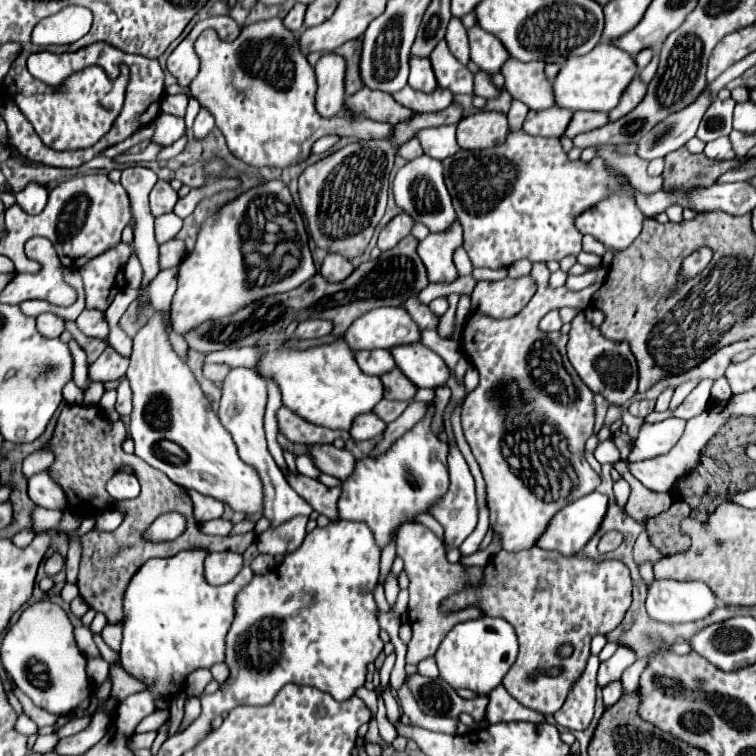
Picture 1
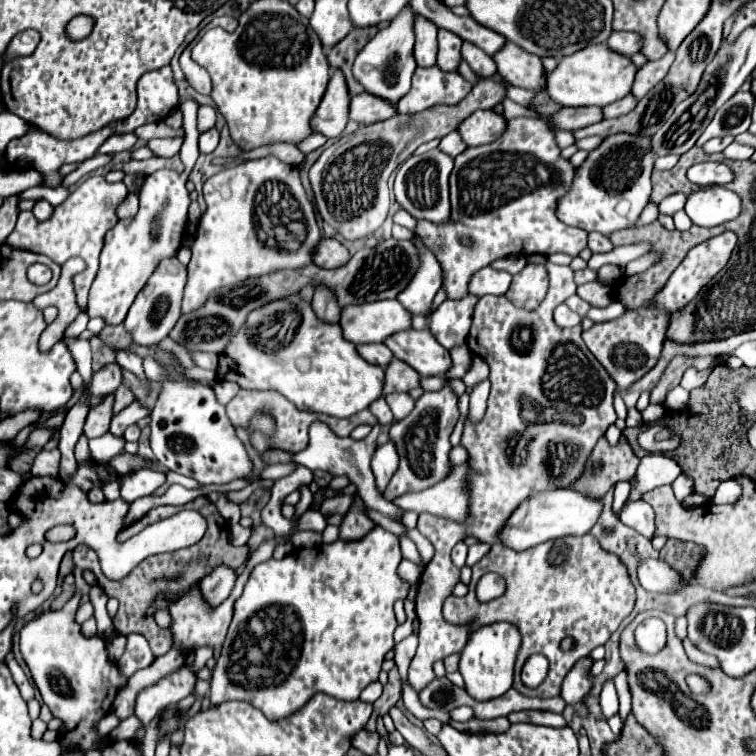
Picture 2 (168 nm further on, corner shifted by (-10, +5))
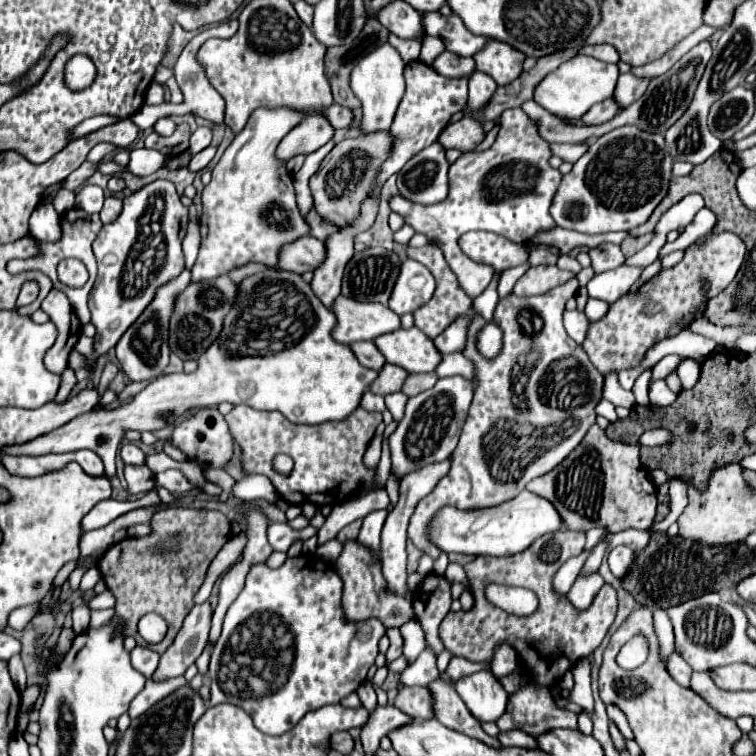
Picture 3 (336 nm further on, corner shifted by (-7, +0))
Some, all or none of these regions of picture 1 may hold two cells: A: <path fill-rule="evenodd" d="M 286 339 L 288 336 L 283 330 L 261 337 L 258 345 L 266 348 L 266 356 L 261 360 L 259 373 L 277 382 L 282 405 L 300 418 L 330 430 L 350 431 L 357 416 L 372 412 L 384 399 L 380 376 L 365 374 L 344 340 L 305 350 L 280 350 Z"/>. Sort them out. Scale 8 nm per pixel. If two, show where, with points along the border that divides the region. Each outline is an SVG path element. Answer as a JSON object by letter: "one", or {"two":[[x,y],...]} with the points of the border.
{"A":"one"}

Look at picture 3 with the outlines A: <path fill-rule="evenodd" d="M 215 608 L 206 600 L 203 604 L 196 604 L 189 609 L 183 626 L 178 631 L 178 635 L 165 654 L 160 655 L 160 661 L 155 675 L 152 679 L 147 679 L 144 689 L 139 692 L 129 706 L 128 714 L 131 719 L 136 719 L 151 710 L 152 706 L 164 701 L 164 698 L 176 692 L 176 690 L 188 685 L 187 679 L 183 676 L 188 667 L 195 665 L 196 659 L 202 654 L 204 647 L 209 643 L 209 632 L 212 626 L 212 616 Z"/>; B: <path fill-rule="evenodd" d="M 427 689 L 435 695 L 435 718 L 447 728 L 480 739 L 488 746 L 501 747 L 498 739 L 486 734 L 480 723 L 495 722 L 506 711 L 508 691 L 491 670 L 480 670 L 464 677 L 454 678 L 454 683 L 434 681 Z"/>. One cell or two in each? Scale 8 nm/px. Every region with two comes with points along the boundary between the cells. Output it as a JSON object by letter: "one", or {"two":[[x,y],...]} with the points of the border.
{"A":{"two":[[182,675],[167,677],[152,679]]},"B":{"two":[[453,683],[463,704],[481,721]]}}

